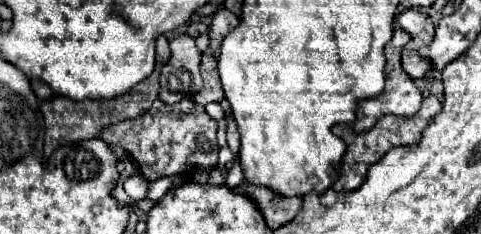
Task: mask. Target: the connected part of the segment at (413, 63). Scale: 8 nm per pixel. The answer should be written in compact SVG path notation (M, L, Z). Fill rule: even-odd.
M402 54L402 68L408 72L410 78L422 78L428 70L432 70L432 64L428 58L422 58L420 54Z

